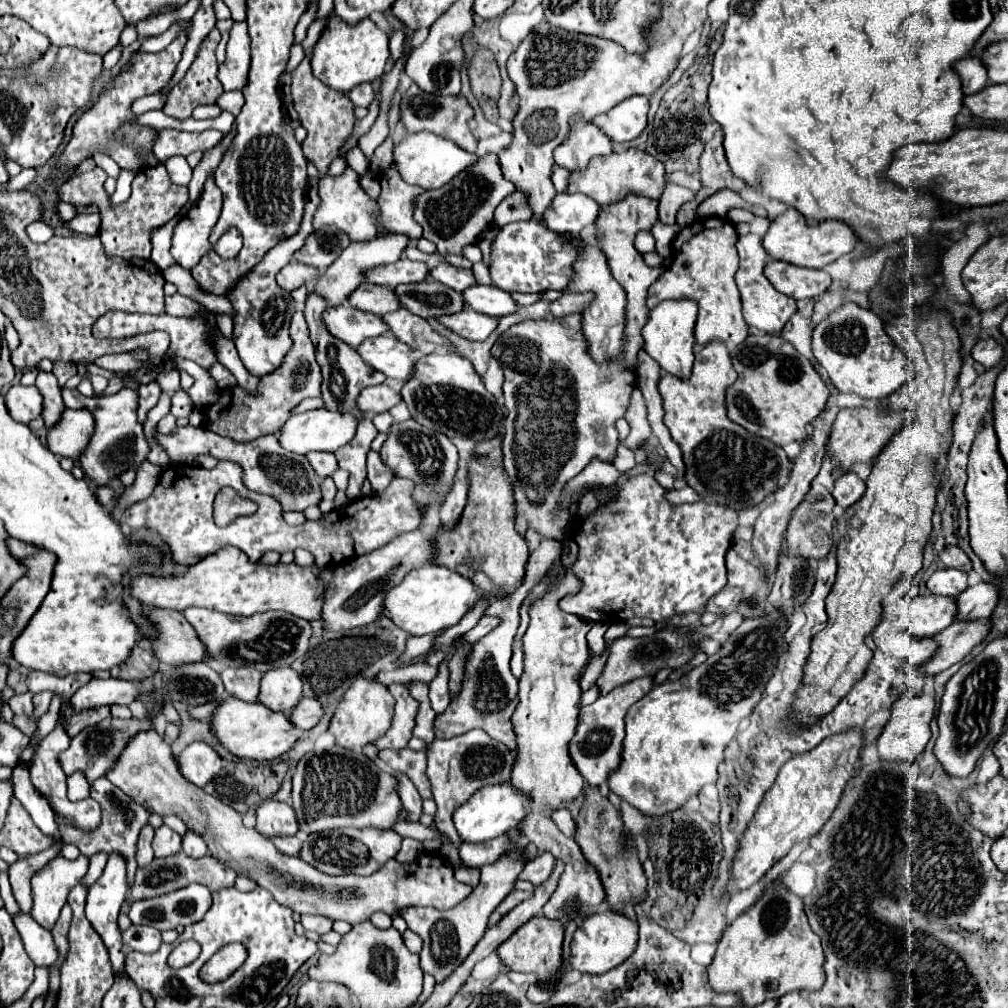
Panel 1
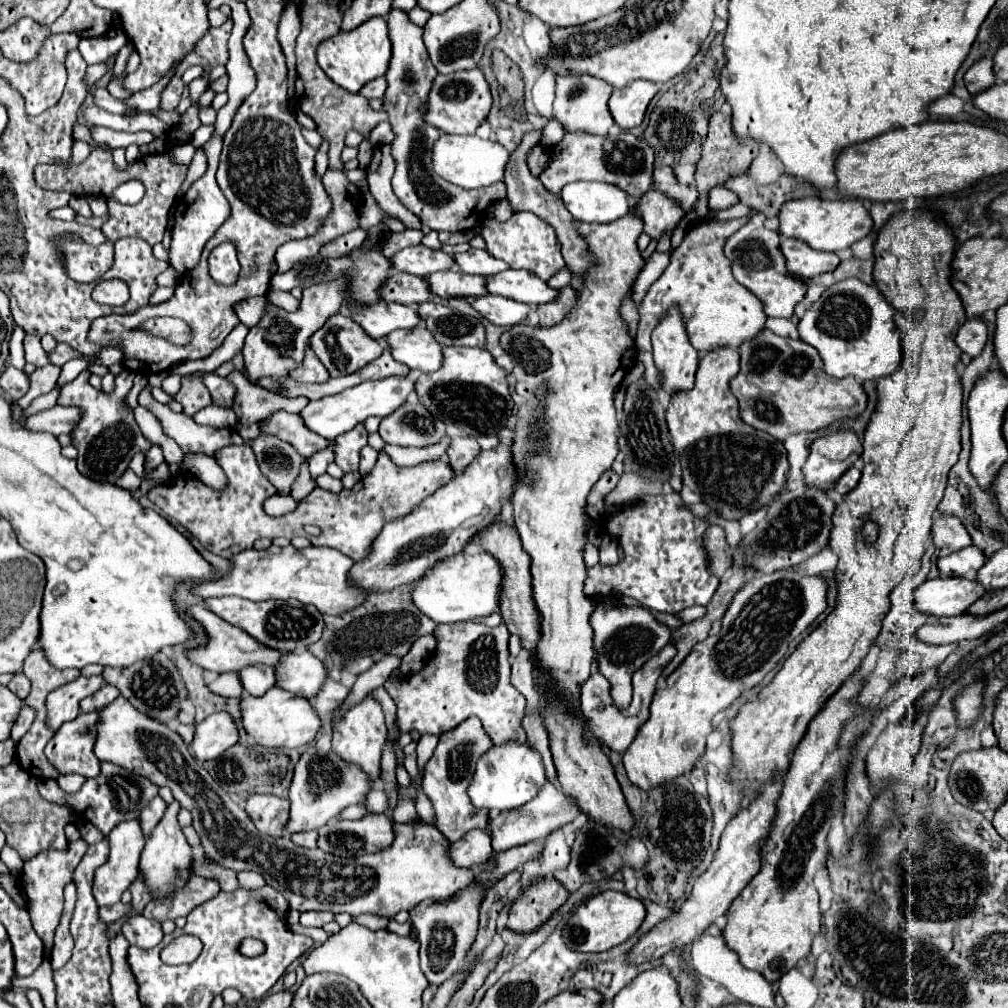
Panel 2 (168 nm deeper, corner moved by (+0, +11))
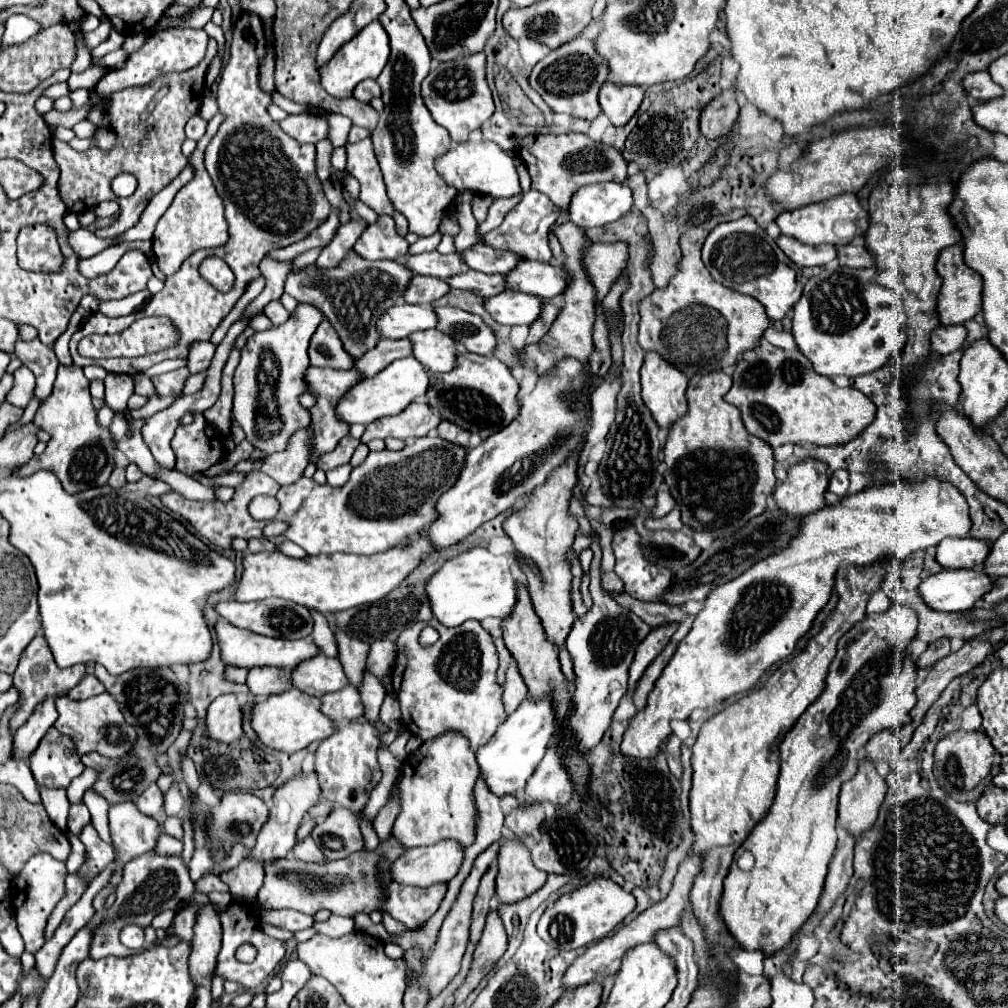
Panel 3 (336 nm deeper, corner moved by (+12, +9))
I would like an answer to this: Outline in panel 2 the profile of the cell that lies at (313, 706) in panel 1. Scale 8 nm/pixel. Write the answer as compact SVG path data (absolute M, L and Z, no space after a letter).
M328 680L324 684L324 688L318 692L318 696L314 698L314 710L324 716L324 714L330 714L332 710L336 710L344 700L346 696L350 694L350 688L346 688L344 684L340 682L334 682L334 680Z

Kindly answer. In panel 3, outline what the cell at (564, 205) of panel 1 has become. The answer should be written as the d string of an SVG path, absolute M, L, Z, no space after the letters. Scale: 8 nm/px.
M600 182L582 186L572 194L568 212L570 222L580 228L616 222L632 208L632 190L626 184Z

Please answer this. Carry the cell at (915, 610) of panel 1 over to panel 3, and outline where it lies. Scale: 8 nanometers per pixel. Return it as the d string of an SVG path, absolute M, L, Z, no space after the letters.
M942 570L920 584L924 604L938 612L960 612L972 608L992 586L980 570Z

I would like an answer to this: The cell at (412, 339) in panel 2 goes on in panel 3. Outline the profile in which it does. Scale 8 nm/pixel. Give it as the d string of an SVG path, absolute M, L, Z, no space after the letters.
M422 330L412 332L408 336L412 342L412 356L428 370L428 374L442 374L452 370L458 354L458 342L452 342L446 334L438 330Z

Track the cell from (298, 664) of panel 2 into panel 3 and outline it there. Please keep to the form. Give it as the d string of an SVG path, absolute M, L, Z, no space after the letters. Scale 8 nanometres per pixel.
M316 654L314 658L308 658L308 662L300 662L300 666L292 670L292 686L318 698L328 692L340 690L346 684L348 678L338 658Z

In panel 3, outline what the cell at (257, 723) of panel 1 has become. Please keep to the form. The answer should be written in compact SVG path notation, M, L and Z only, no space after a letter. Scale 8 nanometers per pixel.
M296 688L272 694L266 700L256 700L250 710L250 726L264 746L288 754L298 752L310 746L314 740L324 740L332 734L332 722L320 712L320 700Z

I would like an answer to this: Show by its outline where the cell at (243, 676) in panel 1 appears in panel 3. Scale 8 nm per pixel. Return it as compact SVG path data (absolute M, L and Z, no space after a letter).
M250 668L246 686L254 696L270 696L288 690L290 684L290 670L284 668Z

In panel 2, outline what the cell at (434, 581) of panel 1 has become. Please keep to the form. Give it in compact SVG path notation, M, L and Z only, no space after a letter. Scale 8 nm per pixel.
M462 552L448 560L438 562L430 572L426 572L422 582L416 584L412 600L436 624L480 620L498 608L502 580L504 580L502 566L492 554L484 552L472 556Z

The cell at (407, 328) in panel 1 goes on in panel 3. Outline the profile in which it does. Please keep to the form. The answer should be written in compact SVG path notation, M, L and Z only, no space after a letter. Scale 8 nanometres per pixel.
M450 306L434 308L434 314L438 318L436 330L440 330L440 332L448 334L450 338L454 338L468 352L488 356L494 350L494 346L496 346L494 334L482 322L480 316L474 316L470 312L450 308Z

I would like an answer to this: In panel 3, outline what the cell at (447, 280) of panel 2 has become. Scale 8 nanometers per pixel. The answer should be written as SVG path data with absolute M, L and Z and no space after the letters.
M468 270L464 274L456 274L452 278L446 278L444 282L450 288L470 290L482 298L490 298L490 296L504 292L504 276L500 276L500 274L480 274L476 270Z

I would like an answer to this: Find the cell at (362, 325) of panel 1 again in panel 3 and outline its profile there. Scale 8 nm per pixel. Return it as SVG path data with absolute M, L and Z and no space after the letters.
M396 304L388 308L376 322L380 338L392 338L392 340L400 340L416 330L428 330L434 326L436 326L436 314L432 314L432 308L414 304Z

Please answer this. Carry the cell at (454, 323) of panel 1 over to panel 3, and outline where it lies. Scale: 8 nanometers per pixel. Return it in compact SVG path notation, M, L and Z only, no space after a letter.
M496 294L484 300L486 312L498 322L506 326L516 324L532 324L540 314L542 300L532 298L530 294Z

